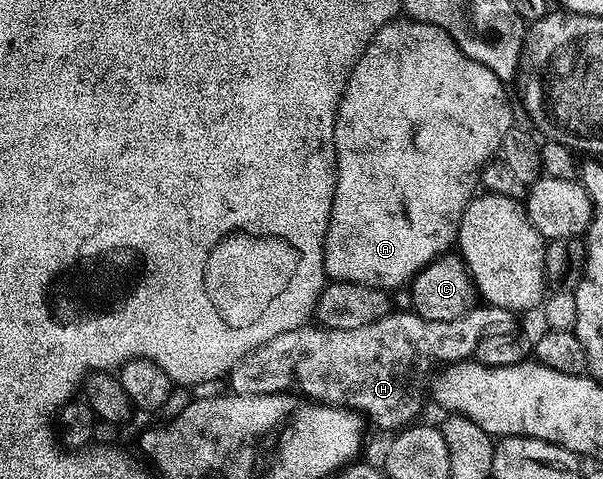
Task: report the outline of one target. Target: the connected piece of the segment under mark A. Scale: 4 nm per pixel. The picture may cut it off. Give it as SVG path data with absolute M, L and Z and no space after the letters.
M397 19L376 32L353 67L336 112L336 190L330 207L328 230L324 236L324 272L332 281L349 281L355 285L393 291L399 285L407 286L431 261L436 257L443 257L456 245L456 232L460 230L462 215L480 185L480 173L499 154L506 131L514 128L512 109L508 106L508 93L504 89L505 82L500 81L498 75L490 71L490 67L482 67L482 63L470 59L470 55L462 52L458 43L454 43L454 39L450 39L450 35L442 31L442 27L411 19Z

